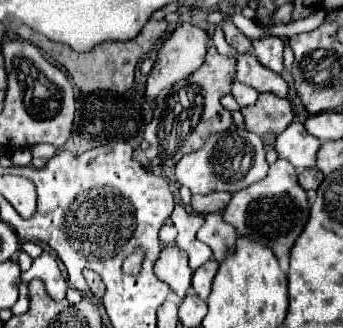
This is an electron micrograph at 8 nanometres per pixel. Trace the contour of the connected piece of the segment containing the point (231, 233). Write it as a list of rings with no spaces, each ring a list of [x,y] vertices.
[[[215,213],[215,215],[205,215],[205,225],[199,229],[197,237],[211,247],[213,257],[217,261],[223,261],[235,249],[237,231],[229,223],[223,223],[221,215]]]

